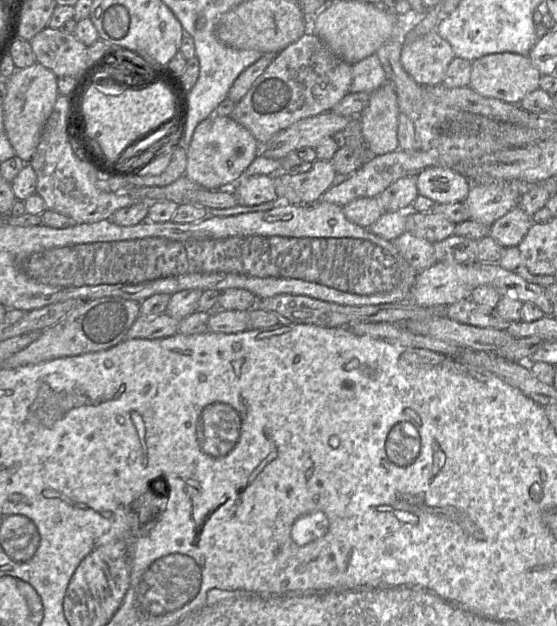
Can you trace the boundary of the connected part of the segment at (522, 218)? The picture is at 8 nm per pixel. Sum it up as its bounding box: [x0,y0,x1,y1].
[489,206,532,248]

